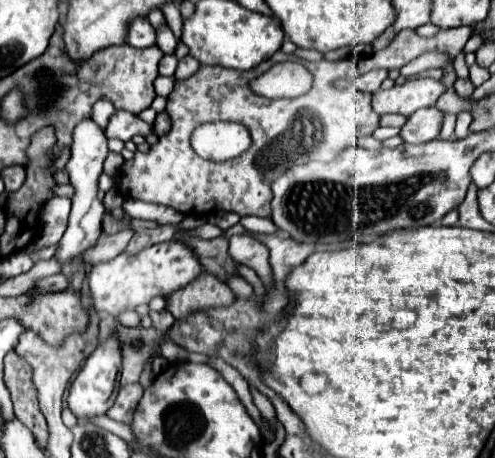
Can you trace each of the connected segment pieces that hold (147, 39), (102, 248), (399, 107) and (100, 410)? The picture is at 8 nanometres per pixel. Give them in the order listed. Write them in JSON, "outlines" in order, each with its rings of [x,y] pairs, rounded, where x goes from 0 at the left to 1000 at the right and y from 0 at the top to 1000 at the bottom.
{"outlines":[[[[293,39],[269,44],[269,52],[261,61],[257,96],[273,100],[273,105],[313,100],[313,61],[301,52],[301,44],[293,44]]],[[[253,507],[228,511],[224,520],[208,520],[208,515],[204,515],[204,520],[196,524],[192,541],[188,541],[188,546],[180,541],[180,550],[172,550],[164,563],[168,563],[172,572],[180,572],[180,576],[196,576],[196,572],[224,568],[224,563],[232,563],[236,555],[244,555],[244,550],[257,541],[257,528],[261,528],[261,524],[253,524]]],[[[830,170],[810,188],[794,188],[790,197],[762,197],[754,205],[754,240],[762,249],[814,249],[830,253],[846,236],[875,231],[883,214],[899,201],[891,175],[875,170]]],[[[220,734],[216,742],[200,747],[200,755],[192,760],[192,769],[172,786],[172,799],[164,803],[164,812],[156,817],[152,834],[139,847],[139,895],[156,908],[156,917],[172,921],[188,908],[208,908],[232,878],[232,860],[236,860],[236,817],[244,808],[244,747],[236,742],[236,734]]]]}

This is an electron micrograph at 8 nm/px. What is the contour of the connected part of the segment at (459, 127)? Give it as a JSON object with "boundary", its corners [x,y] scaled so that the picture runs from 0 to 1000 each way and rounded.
{"boundary":[[[929,245],[921,258],[919,295],[925,303],[935,303],[947,293],[947,271],[954,266],[949,245]]]}

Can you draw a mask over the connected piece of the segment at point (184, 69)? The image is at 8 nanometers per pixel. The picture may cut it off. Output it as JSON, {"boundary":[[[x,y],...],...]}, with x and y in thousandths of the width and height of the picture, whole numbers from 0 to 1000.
{"boundary":[[[382,118],[362,135],[358,144],[358,157],[354,157],[354,170],[382,170],[382,162],[394,162],[398,157],[398,144],[402,135],[390,131]]]}

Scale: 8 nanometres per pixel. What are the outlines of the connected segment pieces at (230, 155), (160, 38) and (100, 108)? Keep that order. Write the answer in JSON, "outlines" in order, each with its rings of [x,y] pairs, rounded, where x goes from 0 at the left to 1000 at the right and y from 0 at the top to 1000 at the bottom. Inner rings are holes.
{"outlines":[[[[418,266],[386,293],[386,323],[422,354],[471,349],[503,319],[503,284],[479,266]]],[[[329,57],[317,66],[317,100],[329,109],[329,118],[349,118],[358,100],[358,83],[341,66],[341,57]]],[[[200,218],[188,231],[186,260],[208,282],[216,277],[222,255],[234,242],[226,223],[204,223],[220,218]]]]}

